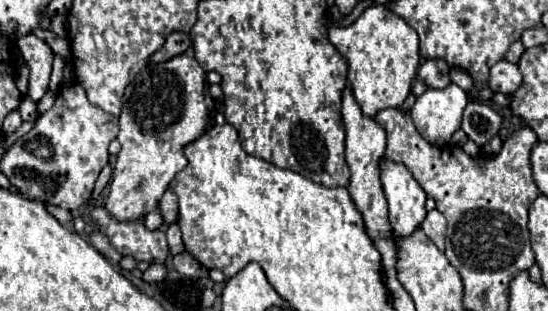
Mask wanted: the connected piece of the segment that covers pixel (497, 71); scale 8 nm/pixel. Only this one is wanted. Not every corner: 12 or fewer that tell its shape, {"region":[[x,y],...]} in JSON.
{"region":[[507,60],[491,68],[489,88],[513,94],[523,82],[519,68]]}

